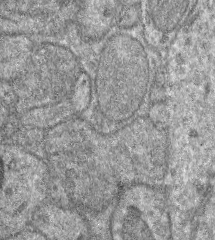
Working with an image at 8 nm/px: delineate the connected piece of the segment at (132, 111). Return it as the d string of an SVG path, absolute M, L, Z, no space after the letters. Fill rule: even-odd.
M76 21L67 24L65 29L56 35L33 34L29 36L34 45L51 43L62 46L76 57L81 70L90 78L90 103L79 116L88 122L100 134L112 134L131 124L136 118L147 116L152 104L150 91L155 84L157 70L164 65L164 53L160 53L149 46L144 38L144 29L141 22L130 28L112 27L99 39L87 39L80 31Z

